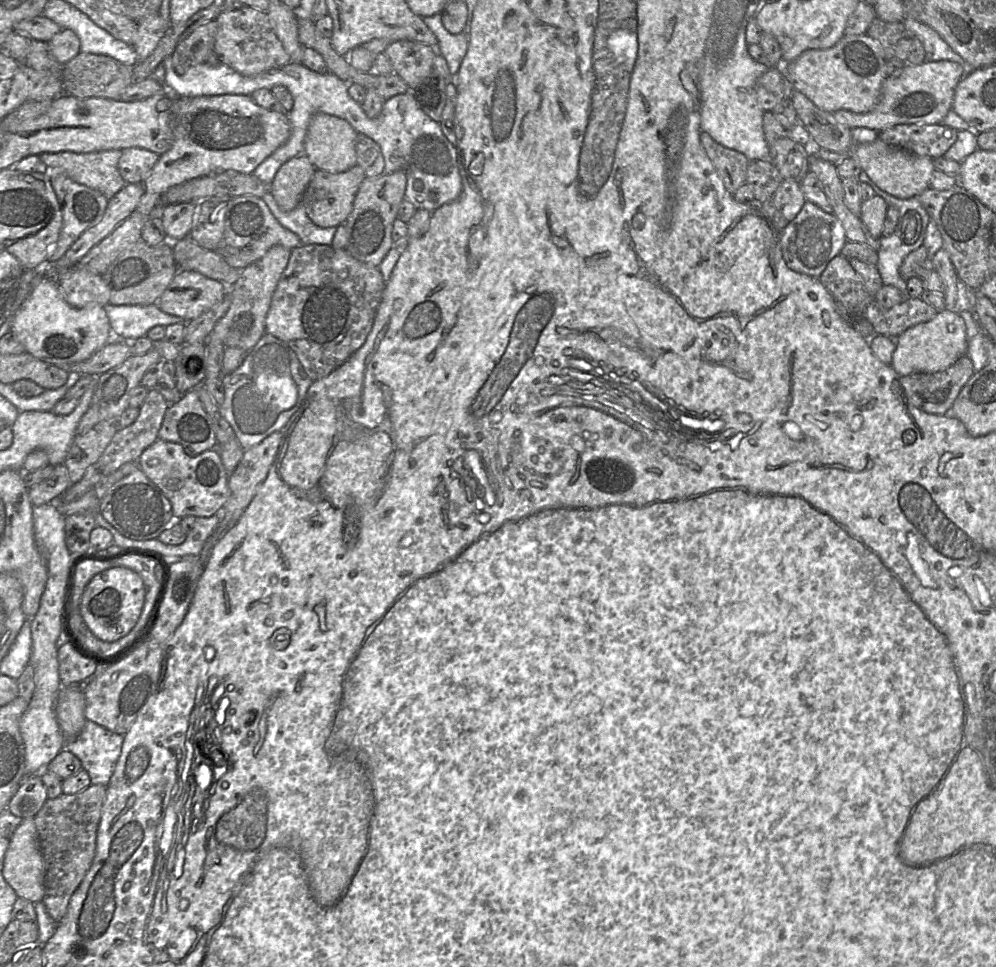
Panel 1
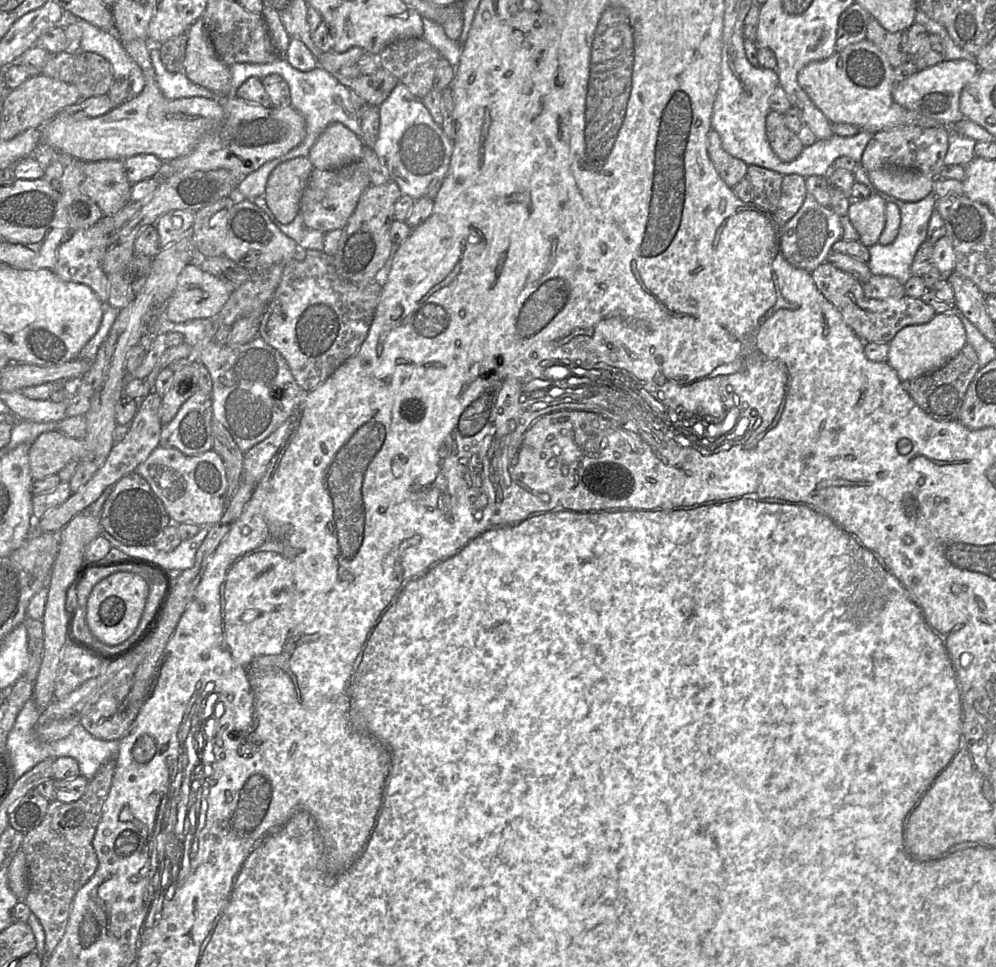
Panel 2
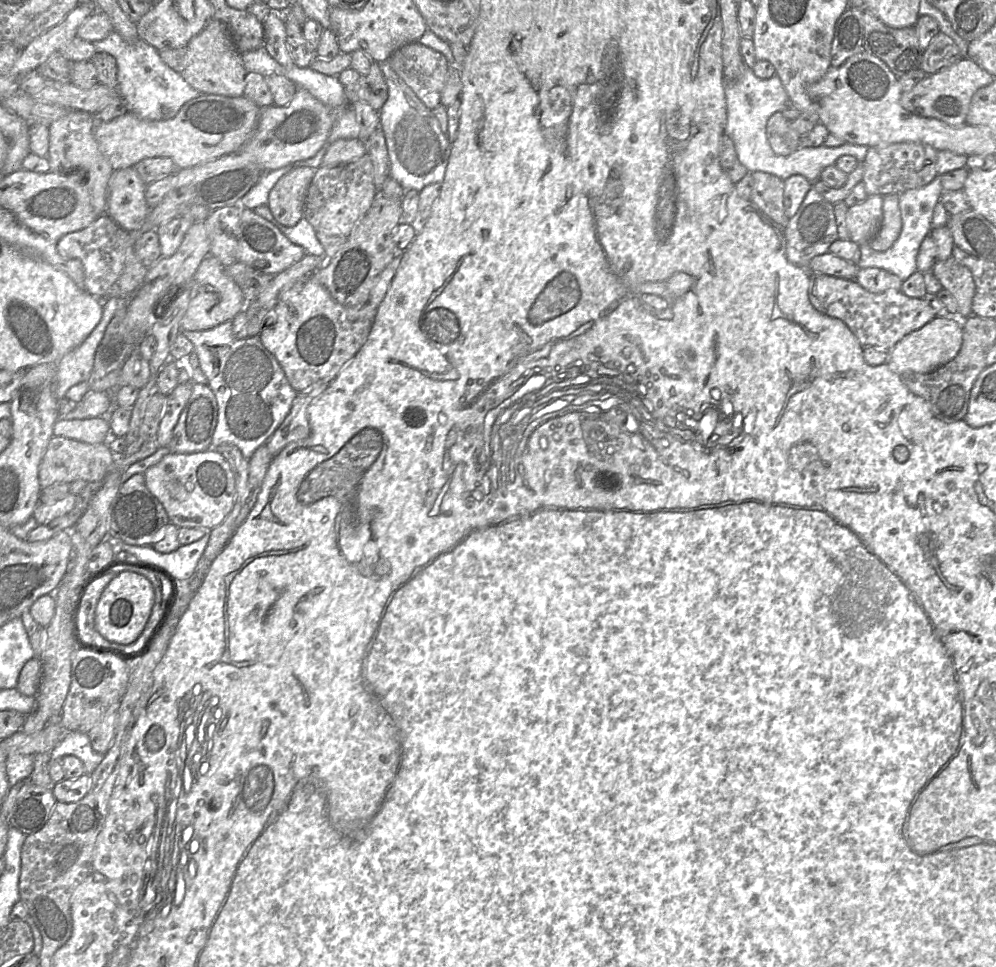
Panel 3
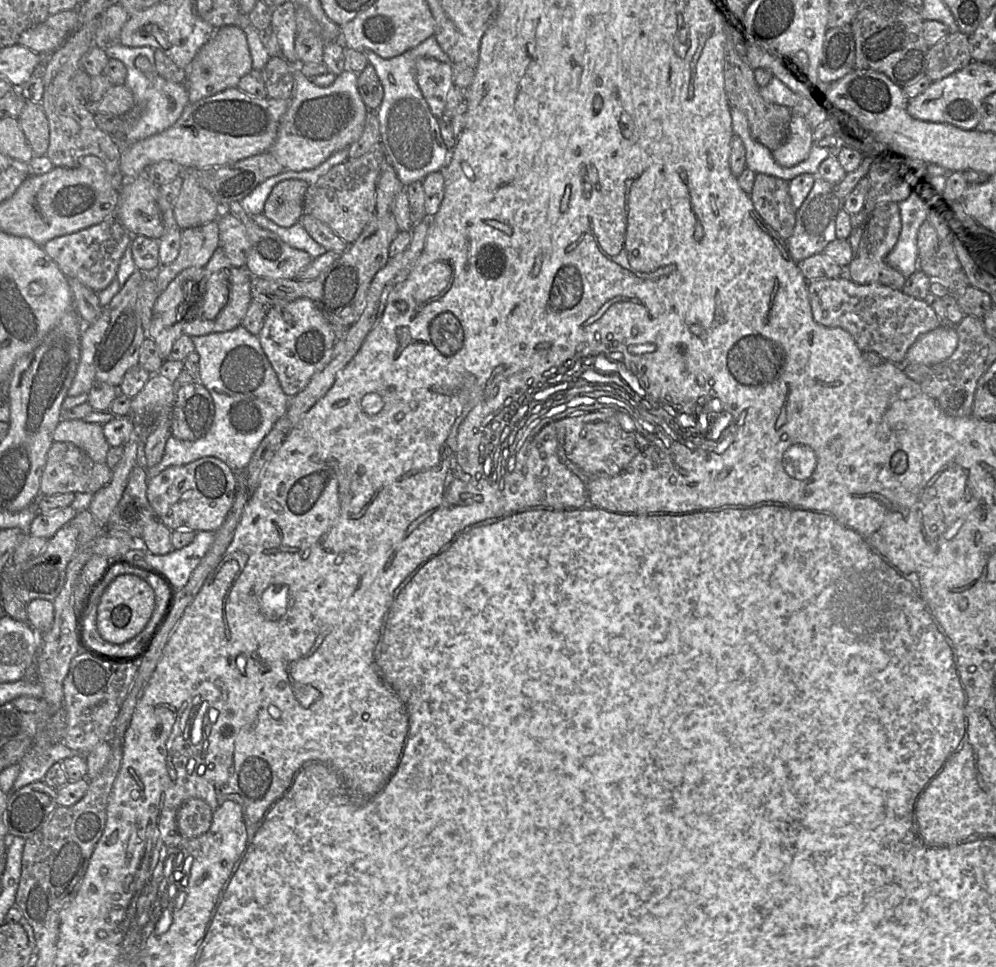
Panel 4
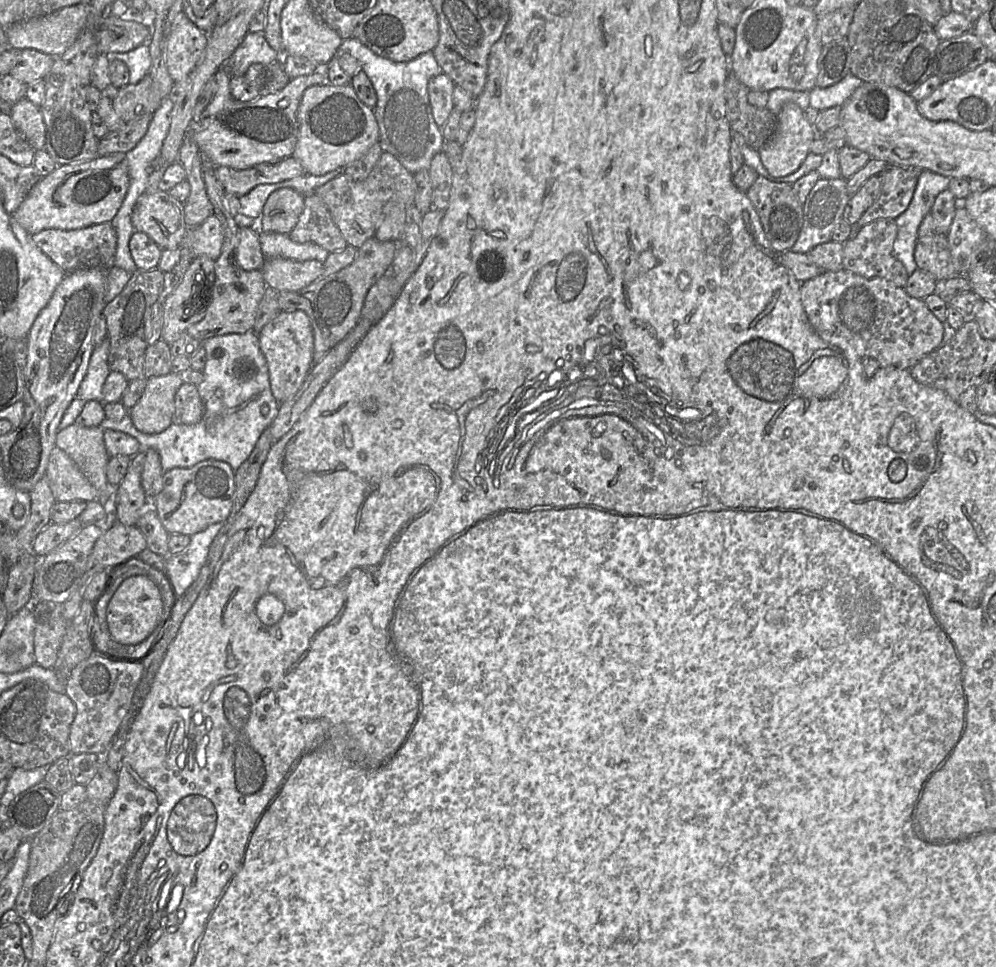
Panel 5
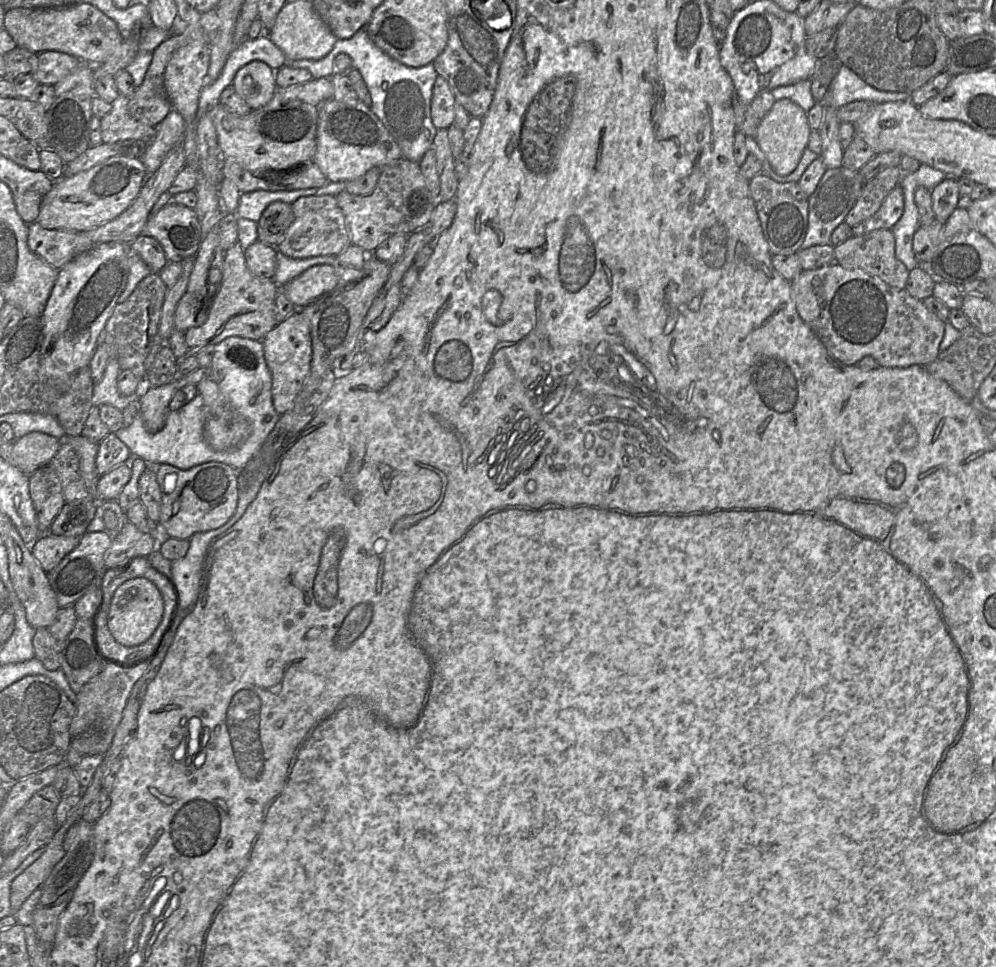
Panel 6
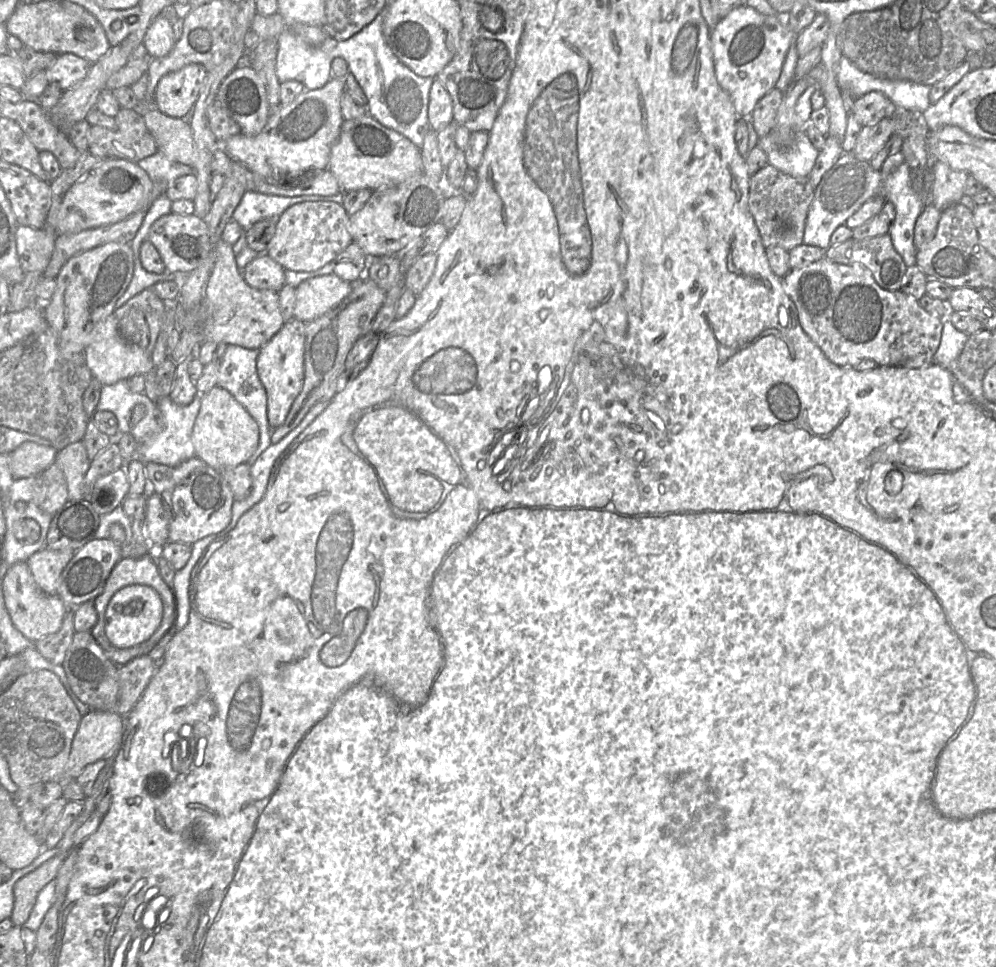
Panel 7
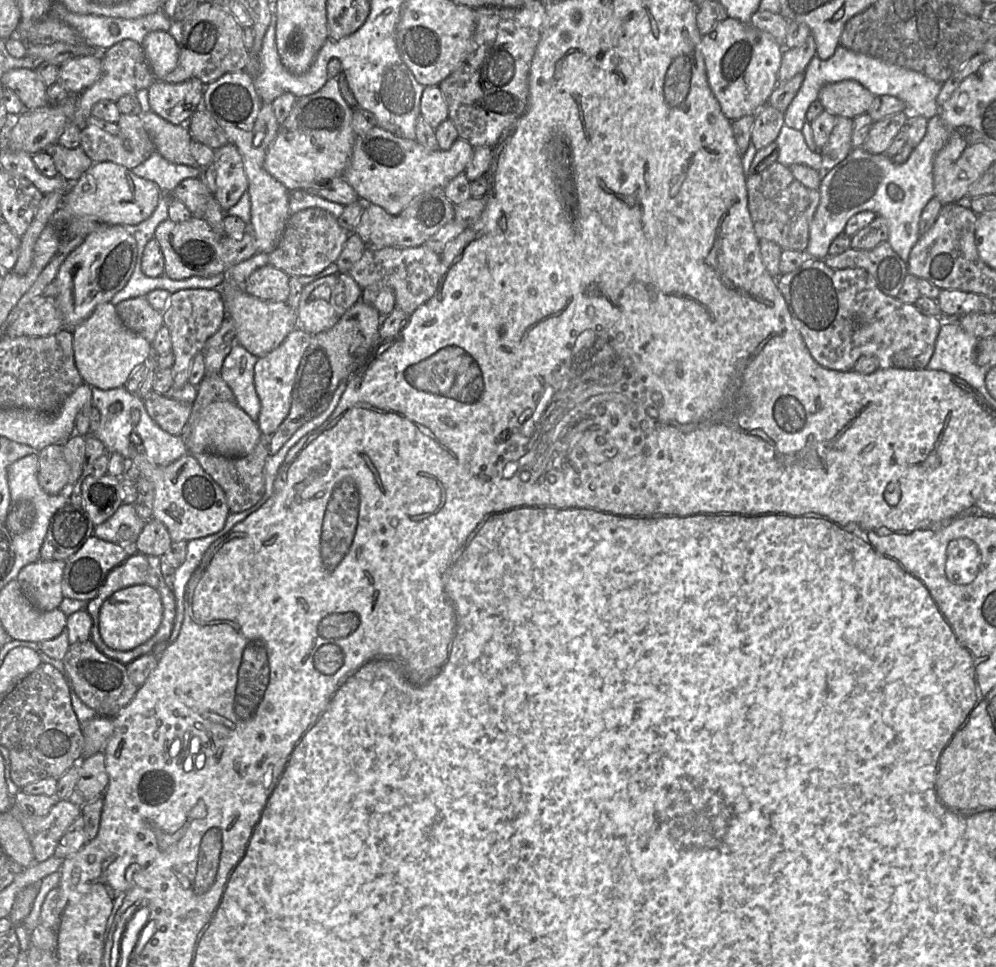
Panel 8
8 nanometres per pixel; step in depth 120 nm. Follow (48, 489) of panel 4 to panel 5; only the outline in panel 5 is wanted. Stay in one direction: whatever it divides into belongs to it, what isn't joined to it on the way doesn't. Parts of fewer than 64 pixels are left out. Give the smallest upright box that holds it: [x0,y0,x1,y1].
[44,446,97,502]

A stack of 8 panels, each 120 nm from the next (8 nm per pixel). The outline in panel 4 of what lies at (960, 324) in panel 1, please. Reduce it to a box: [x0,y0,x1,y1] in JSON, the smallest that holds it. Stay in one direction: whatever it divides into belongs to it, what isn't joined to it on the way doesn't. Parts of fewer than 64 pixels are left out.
[905,324,958,364]

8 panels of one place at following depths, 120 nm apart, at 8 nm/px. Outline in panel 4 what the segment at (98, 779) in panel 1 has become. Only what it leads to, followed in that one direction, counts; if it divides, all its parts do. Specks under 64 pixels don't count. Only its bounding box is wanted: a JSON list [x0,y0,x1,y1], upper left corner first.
[13,742,81,790]

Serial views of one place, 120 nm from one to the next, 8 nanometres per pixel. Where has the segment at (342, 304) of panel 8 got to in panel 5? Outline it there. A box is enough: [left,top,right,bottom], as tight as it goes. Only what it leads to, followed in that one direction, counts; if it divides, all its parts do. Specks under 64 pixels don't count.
[260,257,323,291]

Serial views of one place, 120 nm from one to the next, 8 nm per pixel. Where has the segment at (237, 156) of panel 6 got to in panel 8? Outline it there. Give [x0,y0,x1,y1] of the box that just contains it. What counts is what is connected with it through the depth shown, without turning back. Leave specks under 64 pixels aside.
[264,77,356,191]

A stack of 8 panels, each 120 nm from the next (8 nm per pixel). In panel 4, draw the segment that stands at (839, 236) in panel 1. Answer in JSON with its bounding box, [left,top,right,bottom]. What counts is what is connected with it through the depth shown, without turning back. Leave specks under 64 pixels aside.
[786,177,842,263]

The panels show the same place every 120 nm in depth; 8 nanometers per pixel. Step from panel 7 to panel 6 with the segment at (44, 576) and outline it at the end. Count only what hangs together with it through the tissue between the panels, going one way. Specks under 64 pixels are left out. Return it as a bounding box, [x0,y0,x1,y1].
[30,535,81,572]

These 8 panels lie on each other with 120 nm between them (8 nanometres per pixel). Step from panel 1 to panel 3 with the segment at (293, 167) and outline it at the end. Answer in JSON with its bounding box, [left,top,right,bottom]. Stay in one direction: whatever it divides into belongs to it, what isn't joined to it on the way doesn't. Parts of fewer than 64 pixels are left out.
[268,167,316,226]

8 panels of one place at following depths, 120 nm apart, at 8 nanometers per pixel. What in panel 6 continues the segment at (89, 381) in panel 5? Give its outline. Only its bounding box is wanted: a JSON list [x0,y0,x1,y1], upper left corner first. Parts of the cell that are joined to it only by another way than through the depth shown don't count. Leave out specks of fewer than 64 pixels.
[92,355,140,411]

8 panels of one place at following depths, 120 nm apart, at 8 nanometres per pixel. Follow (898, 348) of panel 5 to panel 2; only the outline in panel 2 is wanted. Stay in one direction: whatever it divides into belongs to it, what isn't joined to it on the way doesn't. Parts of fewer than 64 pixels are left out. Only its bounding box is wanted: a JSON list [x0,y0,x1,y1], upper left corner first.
[811,261,936,343]

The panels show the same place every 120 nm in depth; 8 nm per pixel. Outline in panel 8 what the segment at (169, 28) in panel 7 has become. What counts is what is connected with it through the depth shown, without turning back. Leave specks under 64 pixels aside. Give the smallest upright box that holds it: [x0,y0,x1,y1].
[142,31,180,81]

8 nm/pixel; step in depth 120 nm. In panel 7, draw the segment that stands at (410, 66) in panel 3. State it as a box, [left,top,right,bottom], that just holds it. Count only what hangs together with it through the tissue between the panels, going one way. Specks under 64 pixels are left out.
[428,78,453,132]

